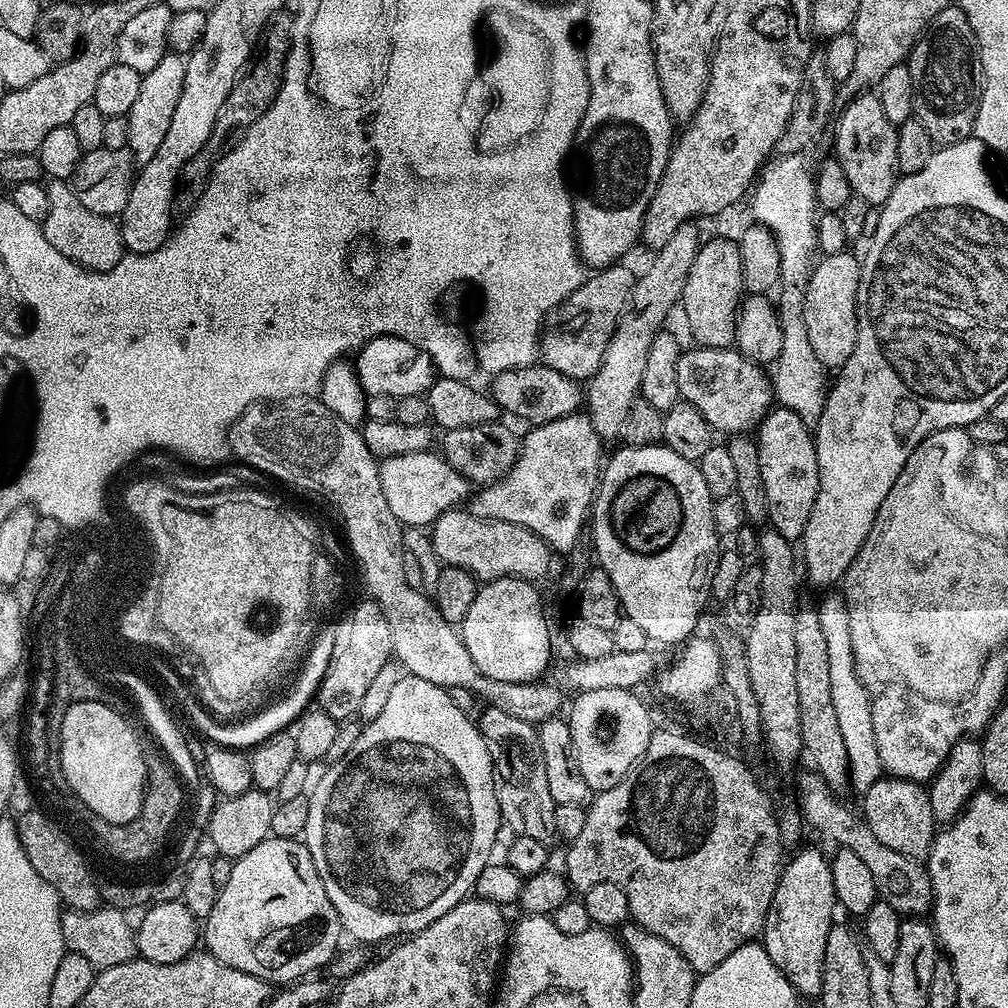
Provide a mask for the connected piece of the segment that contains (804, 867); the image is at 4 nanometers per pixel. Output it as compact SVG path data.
M803 848L783 865L764 923L762 943L766 954L770 954L770 962L782 970L790 986L801 997L816 998L822 990L826 938L834 923L832 908L837 907L837 902L829 857L816 848Z

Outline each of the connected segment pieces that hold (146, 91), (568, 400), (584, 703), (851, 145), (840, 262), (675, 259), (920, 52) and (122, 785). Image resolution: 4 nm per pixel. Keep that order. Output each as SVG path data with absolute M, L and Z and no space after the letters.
M169 50L164 53L162 62L154 66L154 70L141 75L142 90L138 90L138 99L135 100L134 106L130 106L127 115L129 126L127 149L137 165L150 162L150 158L158 154L158 146L162 146L162 138L166 138L166 130L170 130L170 121L174 118L178 98L182 98L187 65L188 61L181 53Z
M537 362L524 368L508 369L491 377L491 399L495 400L497 409L513 412L520 420L529 420L529 425L545 424L563 416L571 416L582 404L582 388L577 381L566 374L549 368L543 362Z
M626 688L581 692L575 697L572 709L566 713L572 757L593 793L618 786L618 782L622 782L622 778L626 778L628 771L636 765L646 746L650 746L654 731L652 716L636 695L635 691Z
M869 90L851 97L848 104L835 117L836 120L836 152L842 170L846 170L846 178L850 181L852 194L858 198L866 198L870 206L882 206L886 198L890 198L890 190L894 190L898 179L898 134L897 125L886 118L882 111L882 102L875 91Z
M845 250L840 253L830 254L821 259L821 264L817 263L812 271L808 274L808 285L804 291L804 321L806 322L806 338L810 338L810 347L814 349L814 354L818 354L818 362L824 364L825 369L839 370L844 367L846 361L850 358L850 354L854 354L854 342L858 342L858 282L860 281L861 261L851 256L851 251Z
M695 223L688 228L680 226L670 236L670 240L655 251L655 257L644 274L642 272L636 279L628 305L620 316L619 326L615 328L607 344L602 365L587 381L584 392L586 412L591 418L595 432L601 438L615 437L619 433L621 424L640 391L643 367L646 366L650 344L663 329L663 323L674 304L677 305L683 297L685 280L702 243L702 236L692 236L695 226Z
M958 6L942 10L929 22L916 40L906 61L910 78L914 78L915 119L926 126L933 145L943 146L972 136L976 107L980 101L980 56L976 52L974 30Z
M76 704L68 712L68 720L64 720L62 728L62 762L69 771L69 779L74 781L77 794L84 796L96 816L103 816L108 823L123 824L136 815L143 804L145 781L148 774L146 753L140 749L140 740L136 732L123 720L116 710L108 712L108 708L100 708L100 704Z

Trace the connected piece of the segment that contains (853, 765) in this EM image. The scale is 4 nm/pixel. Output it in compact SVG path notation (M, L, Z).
M839 595L832 596L818 604L818 622L822 622L822 638L826 638L826 655L830 658L830 698L834 706L834 714L838 716L838 730L842 734L842 742L846 746L848 755L848 770L850 773L851 791L863 794L874 786L876 780L881 779L882 769L878 758L878 746L874 742L874 724L870 718L870 698L862 686L854 666L854 650L850 646L850 624L848 611L844 608L843 599Z

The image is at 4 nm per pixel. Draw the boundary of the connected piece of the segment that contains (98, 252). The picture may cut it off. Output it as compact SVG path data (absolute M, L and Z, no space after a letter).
M49 179L46 184L49 196L49 213L42 221L46 242L66 258L80 264L89 272L108 272L124 255L119 223L113 217L90 214L78 198L75 187L67 180Z

